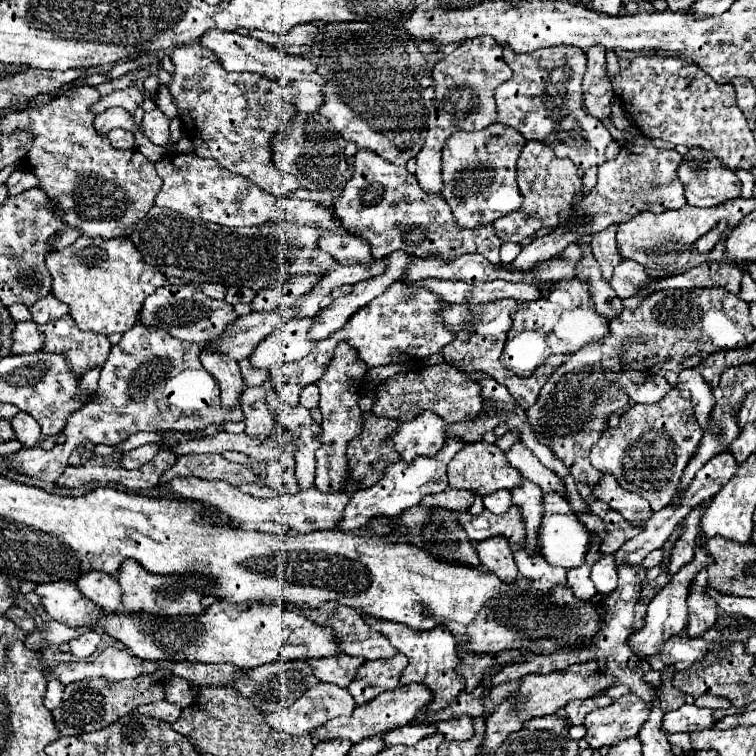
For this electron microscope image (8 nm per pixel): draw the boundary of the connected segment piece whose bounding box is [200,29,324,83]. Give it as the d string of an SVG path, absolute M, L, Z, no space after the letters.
M212 29L200 39L200 45L206 45L206 49L212 49L212 53L216 53L216 57L220 59L222 67L228 71L252 71L252 73L260 73L266 77L276 77L280 83L290 83L290 81L300 81L300 79L324 83L310 61L296 57L296 55L286 55L252 37L244 37L238 33L220 33L220 29Z

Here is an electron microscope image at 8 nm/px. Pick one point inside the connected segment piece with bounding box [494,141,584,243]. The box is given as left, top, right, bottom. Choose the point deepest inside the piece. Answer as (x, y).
(548, 184)

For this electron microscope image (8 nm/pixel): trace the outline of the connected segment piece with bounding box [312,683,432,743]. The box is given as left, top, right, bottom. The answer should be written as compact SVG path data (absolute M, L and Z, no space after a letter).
M412 683L412 685L406 685L406 687L396 687L394 691L380 693L380 697L376 697L376 699L372 699L372 701L356 707L350 717L338 717L338 719L326 721L322 727L318 727L316 731L312 731L312 739L316 743L328 741L328 739L348 739L352 743L360 743L366 737L382 735L382 733L386 733L390 729L398 729L402 725L408 725L414 719L414 715L424 705L430 703L430 699L432 699L432 693L424 685Z

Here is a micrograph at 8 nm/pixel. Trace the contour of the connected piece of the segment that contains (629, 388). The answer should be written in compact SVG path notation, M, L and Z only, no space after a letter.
M628 373L620 379L620 387L632 401L642 404L655 404L672 389L662 375L651 375L646 382L638 384L628 379Z

